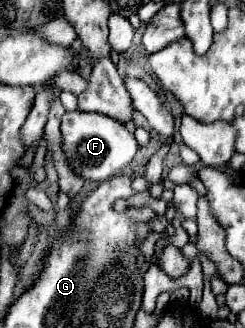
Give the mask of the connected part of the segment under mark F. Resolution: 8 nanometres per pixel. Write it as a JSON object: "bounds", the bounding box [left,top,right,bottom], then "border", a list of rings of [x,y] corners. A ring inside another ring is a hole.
{"bounds":[61,110,139,182],"border":[[[79,110],[67,112],[61,122],[61,134],[63,134],[63,150],[67,154],[71,168],[79,176],[95,182],[103,182],[115,176],[119,170],[123,170],[133,160],[139,148],[133,132],[129,132],[125,124],[95,112],[79,112]]]}

